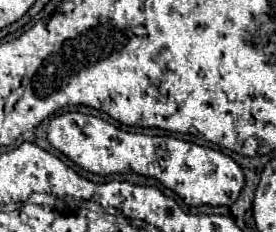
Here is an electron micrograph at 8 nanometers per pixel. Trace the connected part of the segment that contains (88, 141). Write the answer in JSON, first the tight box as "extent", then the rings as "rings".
{"extent":[47,112,245,206],"rings":[[[65,112],[55,116],[47,126],[47,138],[59,152],[63,152],[69,160],[73,160],[87,172],[137,172],[143,176],[151,176],[167,188],[175,190],[189,206],[233,204],[245,184],[239,164],[219,150],[177,140],[171,136],[125,132],[101,118],[85,116],[81,112]]]}

